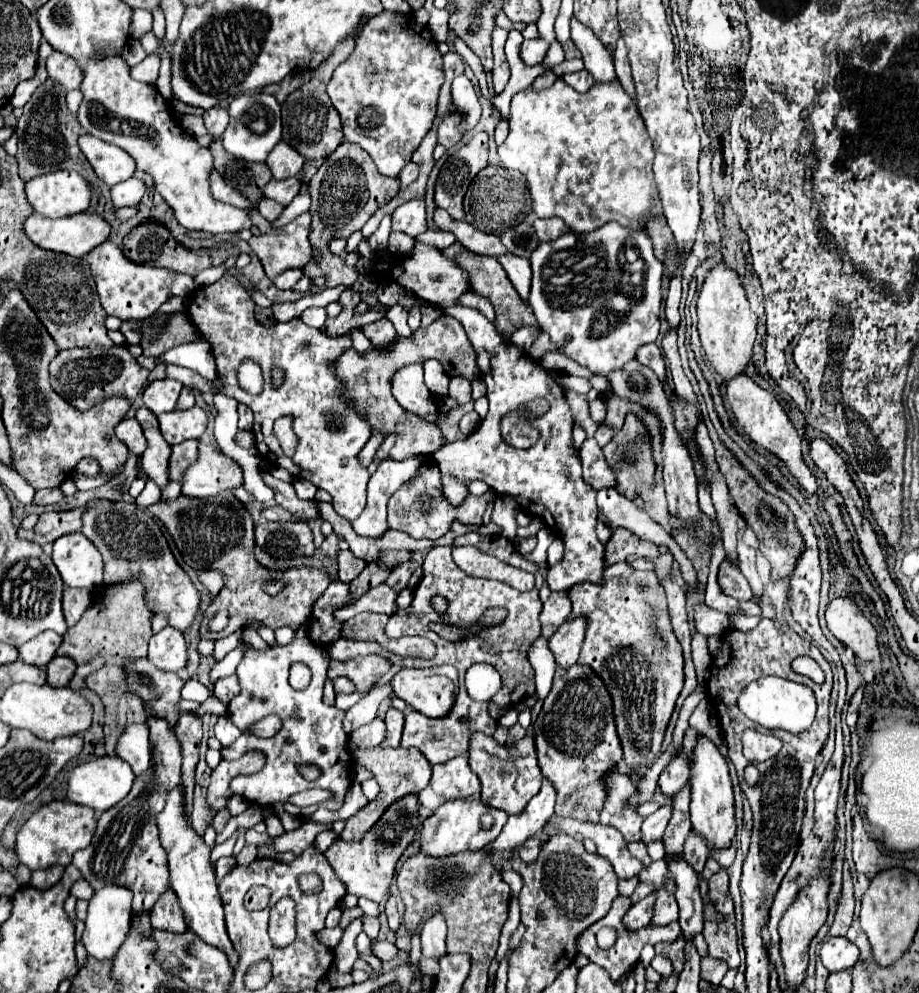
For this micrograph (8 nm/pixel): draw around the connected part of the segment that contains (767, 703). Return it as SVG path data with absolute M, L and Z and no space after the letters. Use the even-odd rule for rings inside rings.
M762 677L762 679L752 681L742 691L742 695L738 697L738 707L748 719L752 719L754 723L762 725L768 731L782 729L782 731L798 735L798 733L810 729L810 725L816 719L816 707L818 705L816 705L814 691L808 685L788 681L782 677Z

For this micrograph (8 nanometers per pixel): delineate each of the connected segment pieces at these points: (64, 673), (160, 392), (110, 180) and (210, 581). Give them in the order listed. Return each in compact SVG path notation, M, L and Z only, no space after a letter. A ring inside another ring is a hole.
M54 657L48 663L48 685L66 687L76 671L76 663L70 657Z
M174 379L152 381L144 389L144 405L154 415L160 415L160 413L166 413L166 411L174 411L178 395L180 395L180 389L182 389L182 383L174 381Z
M88 133L78 137L78 145L88 163L92 165L92 169L96 171L96 175L108 187L114 187L116 183L122 183L134 175L136 163L120 147L114 147L112 143L106 143Z
M200 571L198 577L208 587L208 591L210 591L212 597L216 597L218 591L222 589L222 585L224 585L224 575L220 571Z

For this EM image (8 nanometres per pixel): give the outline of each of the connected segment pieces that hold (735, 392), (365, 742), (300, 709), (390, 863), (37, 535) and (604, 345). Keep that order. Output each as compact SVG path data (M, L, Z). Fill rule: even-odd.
M746 373L736 375L734 379L728 381L728 393L726 393L730 407L736 415L738 425L746 431L746 435L760 447L772 451L774 455L778 455L782 461L786 461L790 473L798 479L798 483L802 485L804 493L814 495L818 489L818 481L812 473L812 469L808 467L808 463L802 457L802 437L796 433L794 425L790 423L784 407L778 403L778 399L774 395L770 395L768 391L764 391L762 387L758 387Z
M372 721L372 723L362 725L362 727L358 727L356 731L352 731L352 733L350 733L350 741L352 741L356 747L374 747L382 743L384 733L386 733L384 723L382 723L382 721Z
M298 637L284 647L272 645L264 651L246 651L244 659L236 669L240 693L228 705L228 715L232 723L240 729L240 737L230 747L222 747L220 753L224 759L238 759L242 753L258 749L266 753L268 763L256 775L234 777L230 783L234 795L240 795L250 803L258 803L260 807L282 803L288 813L296 817L307 817L314 813L319 805L296 807L288 803L288 797L300 791L322 788L334 792L334 798L325 805L329 810L338 811L342 807L346 792L352 785L352 753L348 751L348 733L344 731L346 713L338 707L328 707L322 701L322 687L328 671L328 661L330 659L324 647L318 647L310 639ZM294 661L308 665L312 671L312 681L304 691L294 691L288 683L288 671ZM268 715L278 715L282 721L282 729L270 739L256 737L250 731L250 725L258 723ZM302 765L316 765L320 769L320 777L314 781L306 781L298 771Z
M416 793L404 795L402 799L394 801L390 807L386 807L382 817L378 819L378 823L370 831L366 831L364 839L360 839L360 841L336 839L328 847L324 857L328 859L332 871L338 875L338 879L342 879L342 883L346 883L348 893L356 893L358 897L366 897L376 903L380 903L384 899L384 895L390 889L398 859L402 857L402 853L414 841L416 833L422 827L418 807L420 807L420 801L418 801Z
M86 507L72 509L72 511L46 511L38 517L38 523L34 529L18 531L18 537L34 541L38 545L54 543L58 537L76 533L82 529L82 513L84 511L86 511Z
M608 221L590 233L578 235L578 233L570 231L554 241L546 241L536 247L536 251L532 253L532 287L530 287L528 303L538 319L540 329L550 335L550 341L560 349L560 353L574 359L578 365L590 369L592 373L608 379L606 375L610 371L622 369L630 359L636 357L636 351L642 345L658 339L658 333L660 333L658 313L660 313L660 303L662 303L662 289L660 289L662 273L664 273L662 261L654 255L652 237L644 227L632 229L632 227L622 227L616 221ZM594 243L602 243L602 247L606 247L606 263L610 263L610 279L606 279L606 291L602 291L602 295L598 295L598 299L594 299L594 303L590 303L590 307L574 307L574 311L562 311L562 307L550 307L550 303L546 303L546 295L542 295L542 279L546 279L546 255L550 255L550 251L558 253L558 251L574 251L574 247L594 247Z

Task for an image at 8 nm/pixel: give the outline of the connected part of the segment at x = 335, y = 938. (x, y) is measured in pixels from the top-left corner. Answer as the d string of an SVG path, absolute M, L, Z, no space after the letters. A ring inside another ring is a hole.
M334 927L334 929L330 929L330 931L318 931L316 935L318 935L318 941L322 941L326 947L334 949L336 943L340 943L342 933L344 933L344 931L342 931L340 927Z

